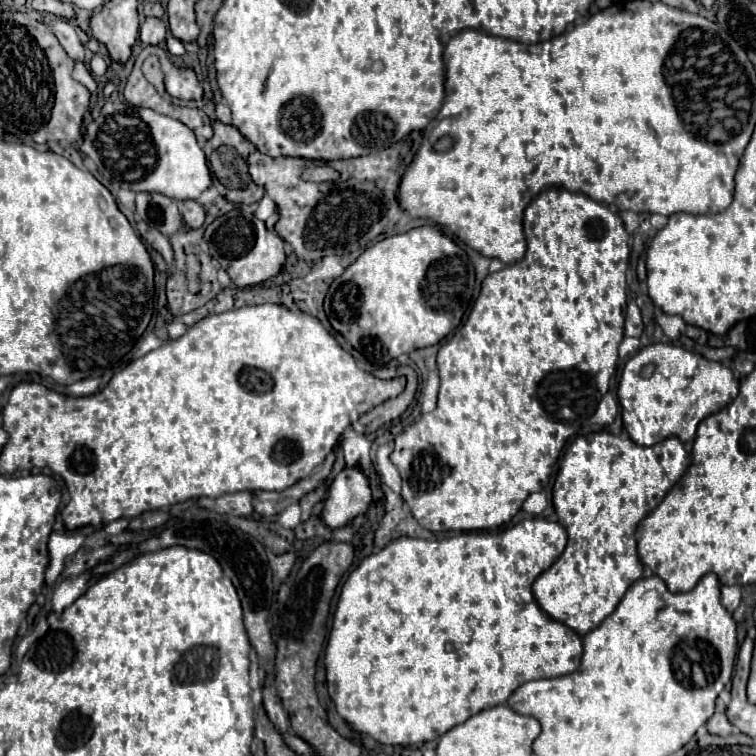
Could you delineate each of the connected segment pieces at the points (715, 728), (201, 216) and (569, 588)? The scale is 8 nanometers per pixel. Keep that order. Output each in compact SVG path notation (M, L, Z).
M723 701L717 703L715 715L707 721L707 729L709 729L709 733L713 733L713 735L731 735L733 725L729 723L729 719L727 719L727 715L725 715L725 705L723 705Z
M183 201L181 215L183 215L183 221L187 223L187 227L191 227L191 229L199 229L205 221L205 209L197 201Z
M607 431L577 437L565 451L555 485L553 505L569 533L563 555L533 583L539 607L579 635L593 631L621 597L643 575L635 527L687 471L687 451L677 437L643 447Z

